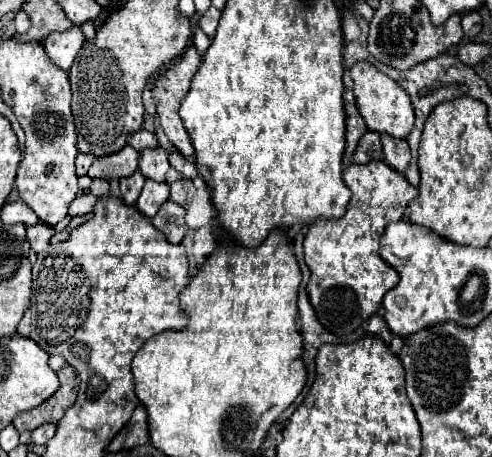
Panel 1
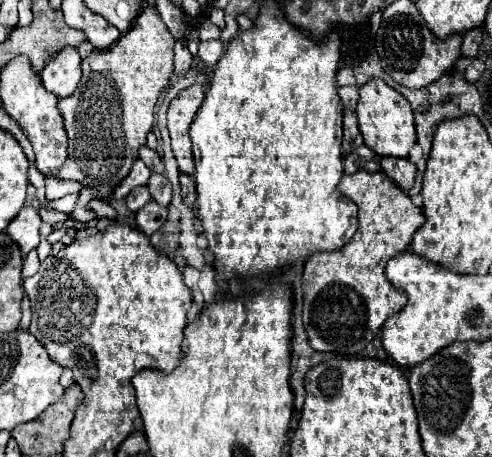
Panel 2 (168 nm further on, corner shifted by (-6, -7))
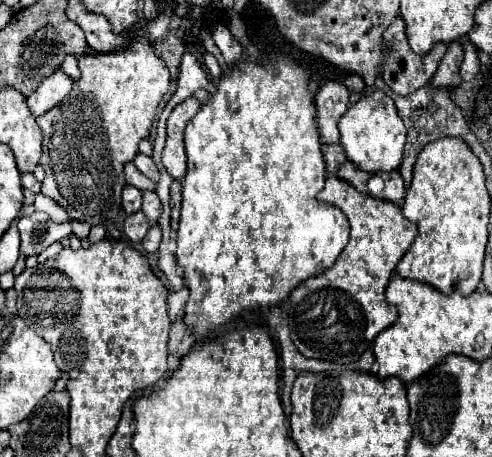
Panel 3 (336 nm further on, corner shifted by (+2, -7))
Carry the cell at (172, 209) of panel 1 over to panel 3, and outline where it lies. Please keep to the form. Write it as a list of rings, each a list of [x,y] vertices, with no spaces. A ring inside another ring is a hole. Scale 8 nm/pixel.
[[[156,224],[156,226],[152,226],[152,228],[148,230],[146,238],[142,240],[142,246],[144,246],[146,252],[156,252],[158,246],[160,246],[160,242],[162,242],[162,230],[160,230],[160,226]]]

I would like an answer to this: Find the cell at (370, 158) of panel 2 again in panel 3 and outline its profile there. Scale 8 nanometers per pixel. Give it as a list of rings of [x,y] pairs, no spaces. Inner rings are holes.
[[[332,144],[332,146],[324,146],[324,160],[326,160],[326,170],[328,174],[336,174],[340,170],[342,164],[348,162],[344,148],[340,144]]]

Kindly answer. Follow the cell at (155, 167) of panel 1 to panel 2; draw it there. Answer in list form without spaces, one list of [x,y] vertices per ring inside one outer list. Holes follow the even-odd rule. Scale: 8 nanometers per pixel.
[[[152,174],[148,182],[148,190],[152,194],[152,200],[156,200],[160,206],[168,206],[172,200],[172,186],[166,180],[164,174]]]

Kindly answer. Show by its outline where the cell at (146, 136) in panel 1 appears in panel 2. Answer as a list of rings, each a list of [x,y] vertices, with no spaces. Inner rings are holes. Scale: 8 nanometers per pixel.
[[[142,146],[142,148],[140,148],[140,160],[144,160],[144,164],[146,164],[152,172],[164,174],[164,164],[162,164],[162,160],[160,160],[160,156],[158,156],[156,150],[150,150],[148,146]]]

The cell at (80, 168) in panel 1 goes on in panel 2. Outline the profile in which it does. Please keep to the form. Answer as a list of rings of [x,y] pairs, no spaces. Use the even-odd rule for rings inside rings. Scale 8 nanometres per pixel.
[[[44,178],[46,184],[46,198],[58,198],[58,196],[66,196],[66,194],[78,194],[82,190],[82,184],[78,182],[54,182],[56,178]]]

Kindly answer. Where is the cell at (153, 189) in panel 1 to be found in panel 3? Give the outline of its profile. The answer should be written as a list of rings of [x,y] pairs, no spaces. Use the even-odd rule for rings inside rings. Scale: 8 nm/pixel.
[[[142,210],[130,214],[124,220],[124,232],[132,242],[140,242],[146,236],[148,230],[150,230],[150,222],[148,222],[148,218],[146,218],[146,214]]]

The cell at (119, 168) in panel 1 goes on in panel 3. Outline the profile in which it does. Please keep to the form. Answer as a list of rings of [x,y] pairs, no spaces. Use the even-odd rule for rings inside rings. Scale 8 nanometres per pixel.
[[[128,162],[124,166],[124,174],[126,174],[126,182],[130,186],[136,186],[138,190],[154,190],[156,188],[156,184],[152,180],[148,180],[132,162]]]

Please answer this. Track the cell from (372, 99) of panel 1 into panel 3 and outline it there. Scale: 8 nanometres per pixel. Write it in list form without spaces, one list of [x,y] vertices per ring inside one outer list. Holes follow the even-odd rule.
[[[374,90],[362,96],[340,118],[340,144],[344,146],[348,160],[366,172],[396,170],[404,154],[406,128],[404,128],[402,118],[398,116],[394,100],[382,90]]]

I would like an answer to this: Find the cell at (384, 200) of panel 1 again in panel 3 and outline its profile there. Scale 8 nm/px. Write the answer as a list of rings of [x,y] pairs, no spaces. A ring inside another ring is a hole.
[[[328,176],[318,200],[340,206],[350,220],[350,240],[334,266],[304,280],[290,294],[290,334],[296,348],[306,358],[320,358],[338,364],[356,362],[378,332],[396,322],[396,308],[388,304],[384,288],[416,236],[416,224],[410,222],[394,202],[358,192],[346,180]]]

